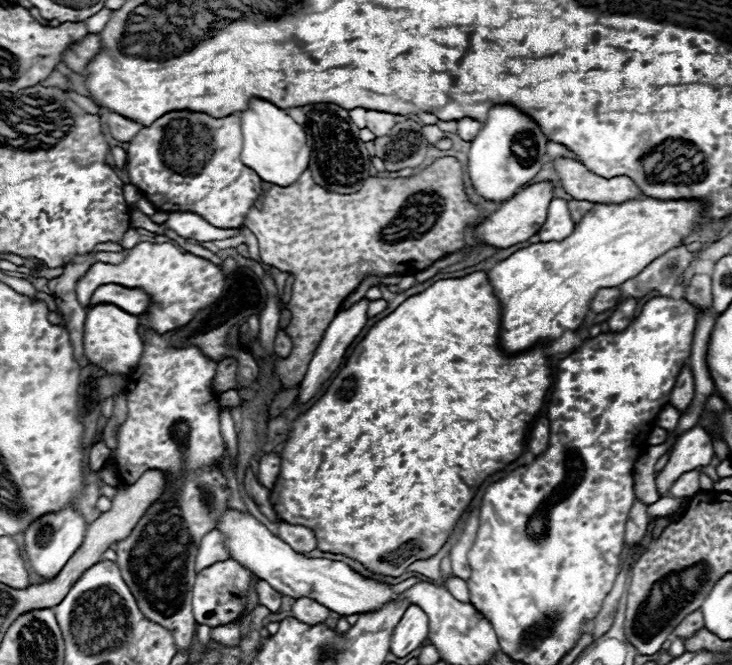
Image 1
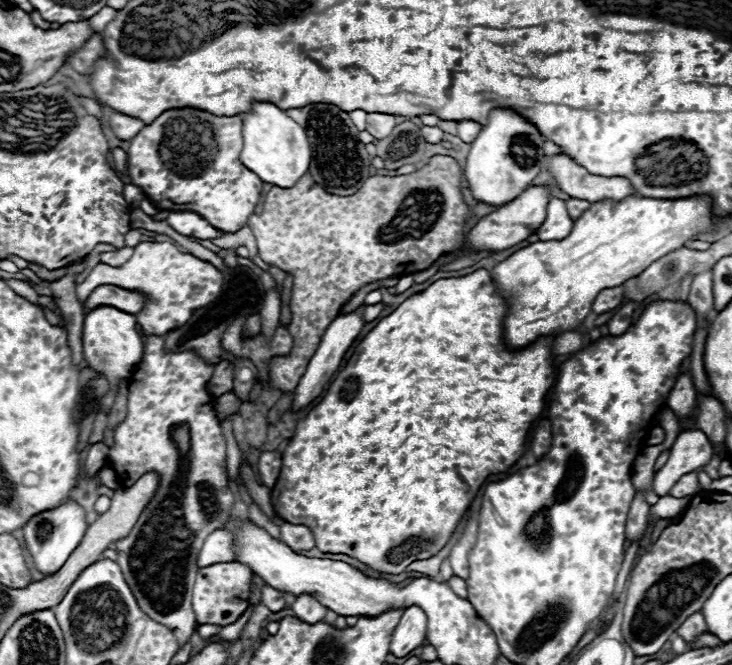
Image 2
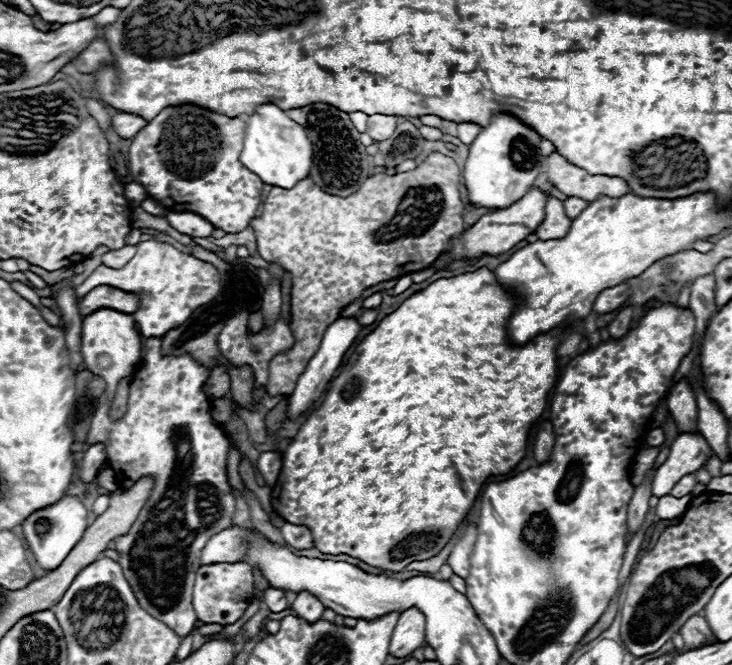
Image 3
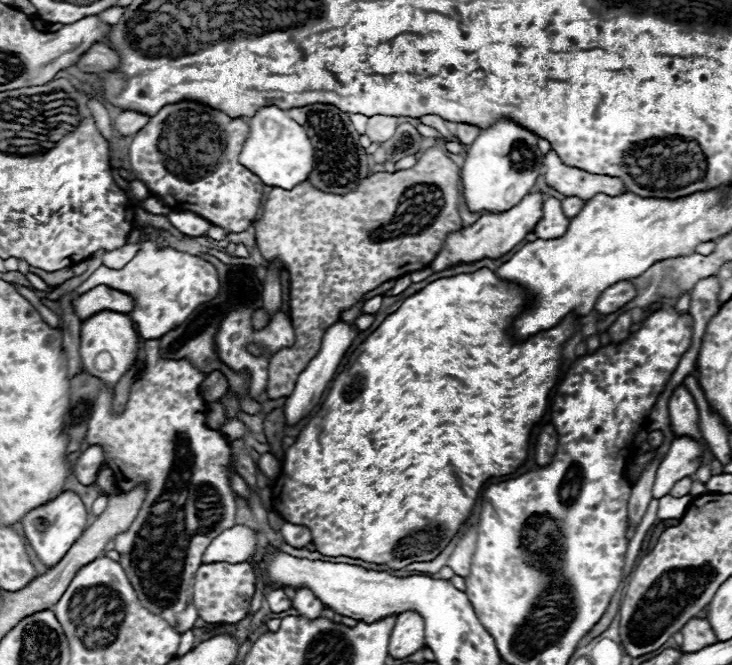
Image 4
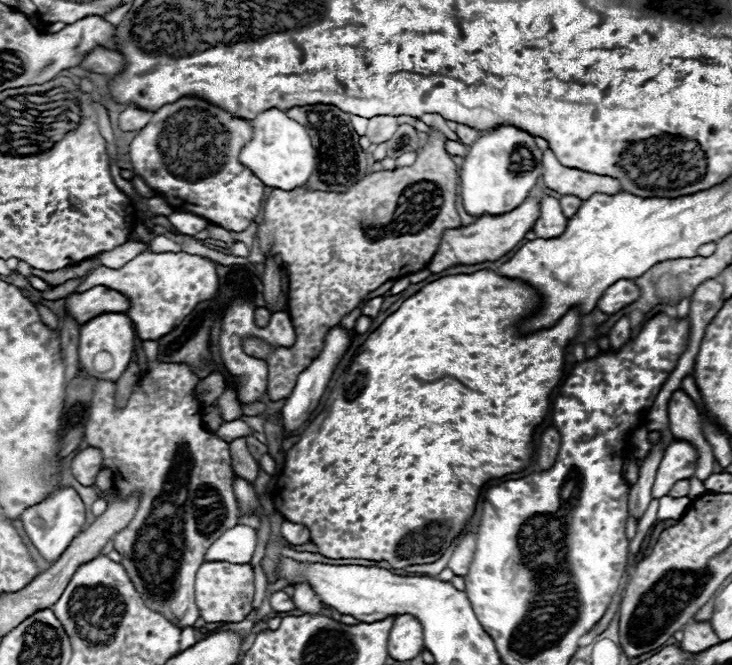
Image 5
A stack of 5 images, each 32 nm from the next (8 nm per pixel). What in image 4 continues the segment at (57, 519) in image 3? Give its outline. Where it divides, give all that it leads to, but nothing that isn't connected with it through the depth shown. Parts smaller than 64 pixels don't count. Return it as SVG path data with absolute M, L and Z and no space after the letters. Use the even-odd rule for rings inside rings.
M64 490L54 500L32 508L22 518L22 526L24 526L24 534L26 534L28 542L36 550L38 558L46 566L54 566L68 552L72 542L84 532L84 528L86 528L86 508L84 508L78 494L74 494L72 490Z

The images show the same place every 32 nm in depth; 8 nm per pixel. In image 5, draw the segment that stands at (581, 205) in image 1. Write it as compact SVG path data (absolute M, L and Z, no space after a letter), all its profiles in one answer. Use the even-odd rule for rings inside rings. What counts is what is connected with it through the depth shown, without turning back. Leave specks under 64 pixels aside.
M562 196L560 198L560 208L564 210L564 216L568 216L568 218L572 214L576 214L578 206L580 206L580 198L576 198L576 196Z

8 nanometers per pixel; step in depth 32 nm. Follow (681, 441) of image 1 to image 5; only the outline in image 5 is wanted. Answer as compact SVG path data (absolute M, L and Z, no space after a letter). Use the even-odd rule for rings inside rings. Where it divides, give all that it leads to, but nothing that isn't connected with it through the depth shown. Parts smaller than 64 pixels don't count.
M684 440L672 442L666 448L666 454L660 462L660 470L652 486L652 498L658 500L666 496L678 480L692 478L694 466L696 466L696 450Z

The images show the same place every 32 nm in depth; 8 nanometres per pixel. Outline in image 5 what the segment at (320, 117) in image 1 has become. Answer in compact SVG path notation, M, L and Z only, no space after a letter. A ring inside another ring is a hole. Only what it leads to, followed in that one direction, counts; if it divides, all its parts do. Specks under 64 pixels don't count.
M312 104L312 106L294 106L288 112L288 118L300 122L318 152L318 166L312 178L308 180L310 190L326 190L326 192L344 192L352 182L360 180L368 172L366 152L362 152L358 144L358 134L352 130L350 114L338 110L332 104Z

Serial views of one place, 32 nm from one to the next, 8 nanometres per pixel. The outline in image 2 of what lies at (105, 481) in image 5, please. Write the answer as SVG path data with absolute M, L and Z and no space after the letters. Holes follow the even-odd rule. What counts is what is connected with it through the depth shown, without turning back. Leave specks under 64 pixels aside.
M102 468L102 470L98 472L98 480L100 480L102 486L106 486L106 488L110 488L110 490L118 490L118 488L120 488L120 484L118 484L118 480L116 480L116 472L114 472L112 468Z

